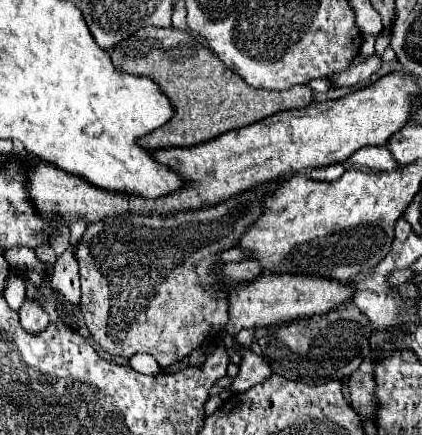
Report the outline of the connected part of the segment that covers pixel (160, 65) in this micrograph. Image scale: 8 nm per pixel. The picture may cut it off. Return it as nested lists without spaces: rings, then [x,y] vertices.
[[[146,26],[138,30],[114,46],[112,62],[118,70],[156,80],[176,108],[174,118],[164,128],[158,128],[140,140],[140,144],[144,148],[150,146],[150,150],[166,146],[196,146],[214,140],[228,130],[264,120],[276,112],[304,108],[314,102],[314,92],[308,84],[280,92],[248,86],[236,72],[228,70],[212,50],[200,46],[188,32],[176,28]]]

